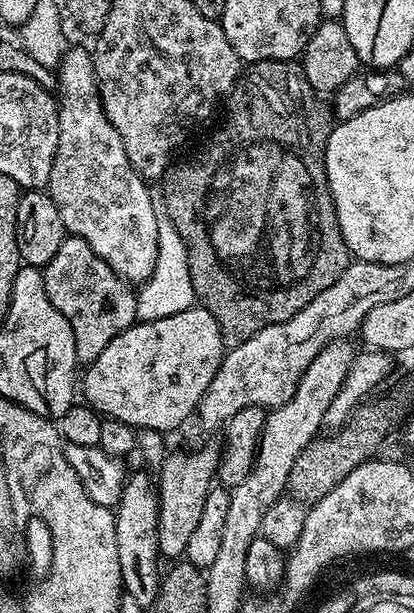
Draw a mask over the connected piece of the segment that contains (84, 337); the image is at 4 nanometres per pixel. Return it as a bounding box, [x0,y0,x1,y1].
[43,237,137,364]

